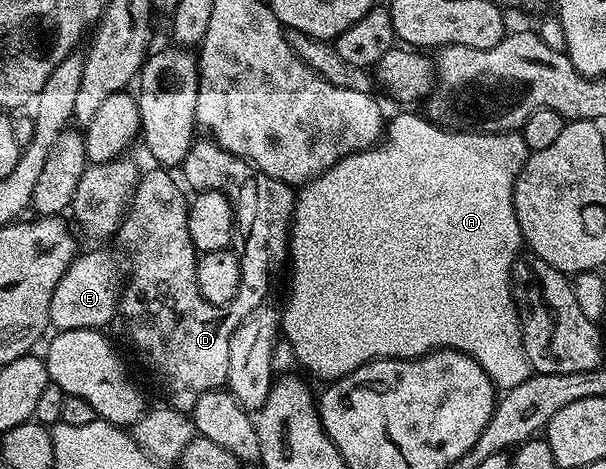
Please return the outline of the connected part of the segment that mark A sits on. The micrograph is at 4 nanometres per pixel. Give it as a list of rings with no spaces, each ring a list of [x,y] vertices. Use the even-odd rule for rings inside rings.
[[[404,109],[401,115],[396,115],[387,120],[386,134],[383,139],[371,147],[369,151],[359,151],[350,157],[346,157],[342,161],[338,161],[330,169],[326,169],[317,177],[311,179],[308,183],[303,184],[299,188],[296,196],[296,212],[292,214],[292,225],[290,228],[290,263],[292,259],[292,288],[288,291],[288,304],[282,307],[282,335],[288,339],[294,347],[294,357],[297,364],[302,368],[305,367],[312,375],[317,375],[323,381],[335,381],[344,378],[345,375],[354,374],[362,365],[369,363],[371,359],[419,359],[421,355],[429,355],[431,351],[437,349],[447,349],[449,351],[461,351],[470,357],[474,357],[474,361],[478,361],[478,365],[482,365],[482,369],[490,377],[492,386],[501,392],[514,389],[514,385],[522,385],[522,381],[526,381],[529,375],[533,374],[532,366],[528,363],[526,357],[526,349],[522,341],[522,333],[520,331],[520,318],[516,312],[516,298],[512,296],[512,288],[514,286],[514,271],[512,275],[512,262],[516,259],[516,254],[522,250],[522,238],[518,225],[518,217],[515,216],[515,205],[512,195],[515,193],[515,181],[519,177],[520,171],[524,167],[529,157],[528,146],[524,140],[523,134],[513,133],[511,131],[501,131],[499,133],[481,133],[478,131],[453,131],[449,128],[442,127],[438,123],[433,123],[431,119],[423,114],[415,115],[415,110]],[[384,155],[384,179],[380,176],[380,158]],[[384,199],[384,211],[324,211],[328,207],[328,203],[380,203]]]

